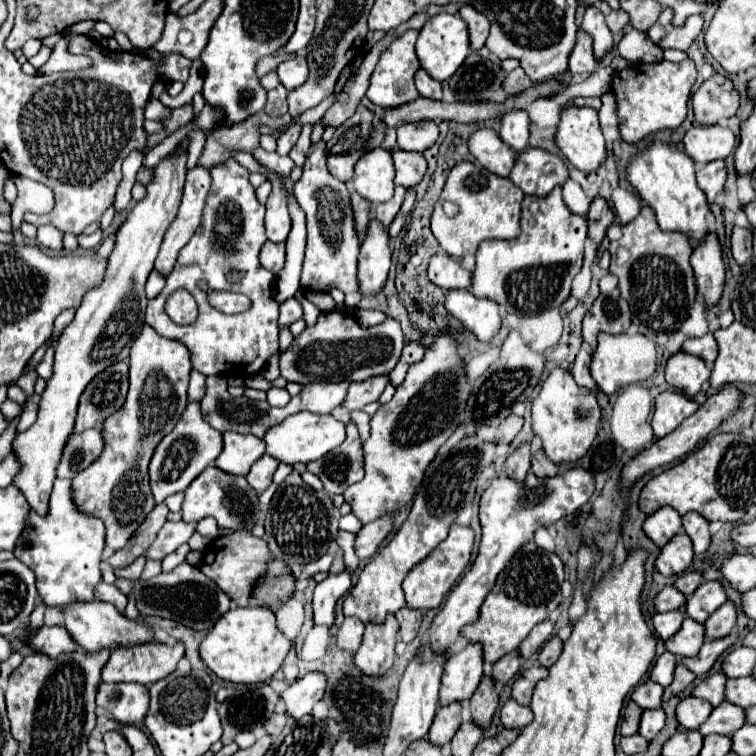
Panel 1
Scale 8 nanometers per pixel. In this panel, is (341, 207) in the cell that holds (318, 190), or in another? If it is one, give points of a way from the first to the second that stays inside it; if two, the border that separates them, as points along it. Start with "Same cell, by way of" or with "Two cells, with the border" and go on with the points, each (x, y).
Same cell, by way of (327, 204)

